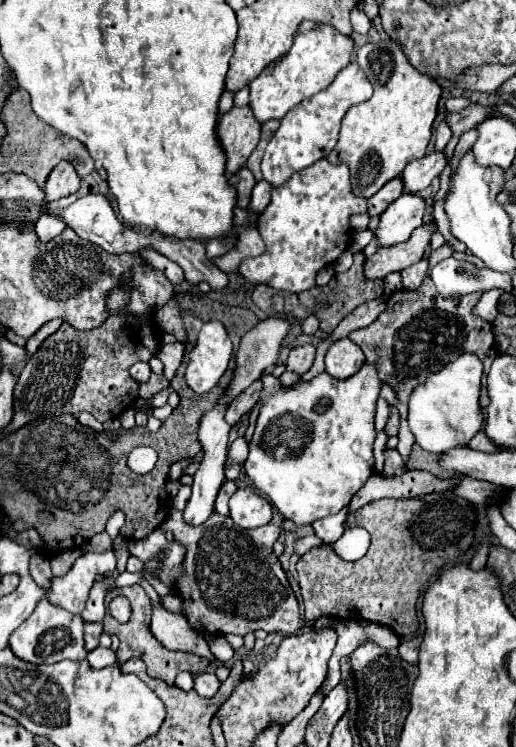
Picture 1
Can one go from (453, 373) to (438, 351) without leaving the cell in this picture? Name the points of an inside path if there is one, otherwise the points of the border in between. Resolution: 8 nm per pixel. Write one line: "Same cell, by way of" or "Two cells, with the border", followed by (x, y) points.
Two cells, with the border (416, 389), (425, 384), (428, 376), (442, 370), (444, 366), (452, 363), (452, 360), (456, 360), (458, 356), (472, 353), (483, 364)

